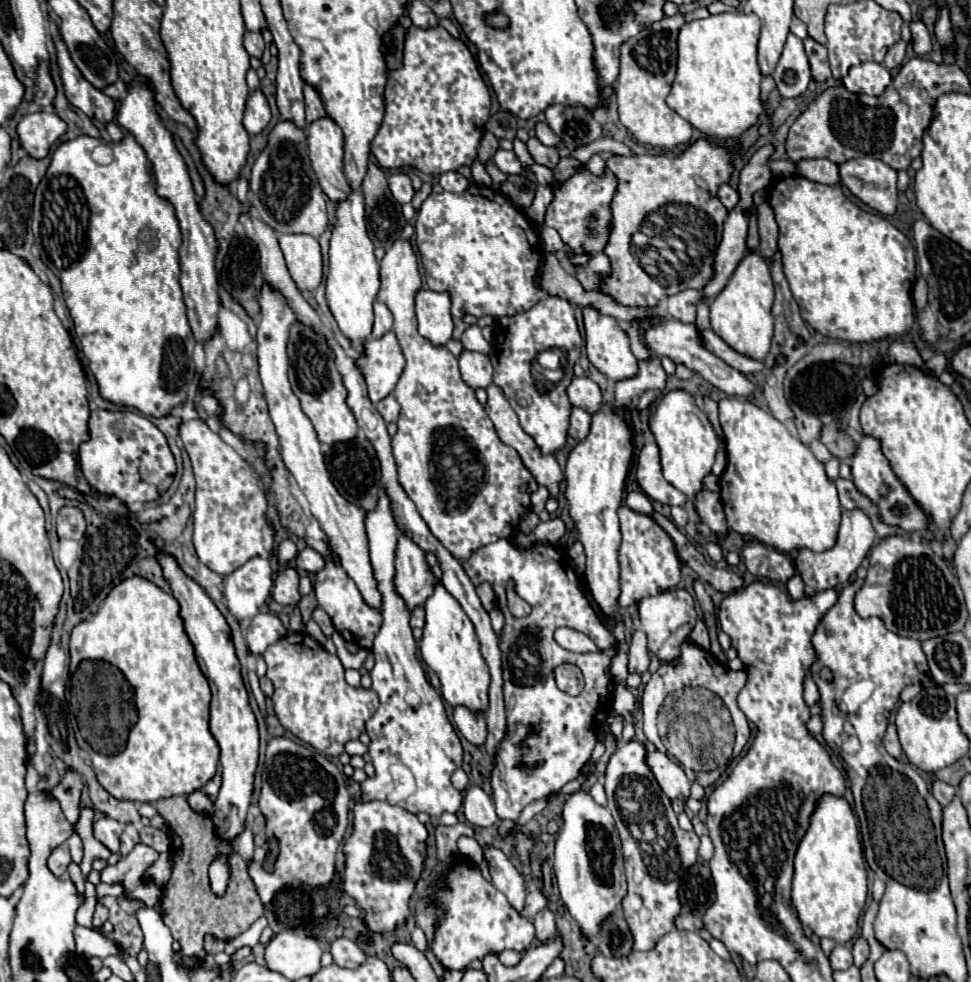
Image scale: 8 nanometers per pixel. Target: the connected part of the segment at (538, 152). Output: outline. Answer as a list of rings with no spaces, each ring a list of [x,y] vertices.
[[[530,138],[526,146],[528,146],[532,158],[534,158],[538,164],[544,164],[544,166],[548,166],[548,168],[554,168],[554,166],[558,164],[558,160],[560,160],[556,148],[554,148],[554,146],[544,146],[538,138]]]

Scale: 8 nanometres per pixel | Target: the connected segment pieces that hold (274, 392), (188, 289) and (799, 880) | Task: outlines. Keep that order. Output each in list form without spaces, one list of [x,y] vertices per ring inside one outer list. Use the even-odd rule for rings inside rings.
[[[264,282],[262,292],[260,292],[260,316],[262,320],[258,322],[258,364],[260,364],[260,380],[264,386],[264,396],[268,402],[268,412],[270,418],[276,426],[276,434],[280,438],[280,454],[284,460],[284,466],[288,472],[300,480],[306,486],[300,486],[300,490],[306,494],[310,502],[310,510],[314,518],[320,522],[322,530],[326,536],[334,542],[334,550],[340,556],[340,562],[348,576],[356,582],[358,590],[370,602],[370,606],[378,606],[378,590],[374,586],[374,572],[370,570],[370,556],[368,556],[368,546],[366,546],[366,530],[362,530],[362,510],[358,510],[354,504],[346,502],[336,490],[336,486],[330,480],[330,474],[324,464],[324,454],[320,448],[320,440],[316,436],[316,430],[312,422],[306,418],[306,414],[300,408],[298,398],[294,396],[290,382],[288,382],[288,356],[286,356],[286,338],[288,338],[288,328],[296,320],[294,310],[288,306],[286,298],[274,290],[270,284]]]
[[[140,78],[130,84],[128,94],[118,108],[118,124],[122,128],[126,128],[128,132],[132,132],[136,142],[144,148],[144,152],[154,168],[158,194],[162,198],[166,198],[176,210],[176,218],[178,218],[180,230],[182,230],[180,286],[184,292],[184,304],[188,306],[188,320],[190,320],[192,332],[194,332],[194,338],[200,342],[206,342],[214,336],[214,332],[218,328],[216,324],[218,324],[220,300],[218,300],[218,280],[216,280],[216,270],[214,270],[218,240],[216,240],[214,228],[200,214],[200,208],[198,208],[198,202],[196,202],[196,196],[192,190],[192,182],[186,172],[186,164],[172,142],[172,134],[160,122],[158,106],[154,106],[154,98],[150,98],[150,86],[146,86],[146,82],[142,82]]]
[[[824,794],[794,858],[792,904],[802,926],[808,926],[818,938],[832,938],[844,944],[858,930],[858,916],[864,908],[866,894],[868,876],[856,818],[844,798]]]

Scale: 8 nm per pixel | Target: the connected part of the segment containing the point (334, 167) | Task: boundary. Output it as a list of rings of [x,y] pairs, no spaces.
[[[320,118],[318,122],[312,122],[306,128],[306,132],[308,132],[310,162],[324,194],[332,202],[344,202],[350,196],[352,188],[348,178],[344,176],[342,130],[332,118]]]

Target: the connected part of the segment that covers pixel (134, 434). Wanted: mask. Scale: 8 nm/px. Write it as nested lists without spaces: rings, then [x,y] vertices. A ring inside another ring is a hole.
[[[98,410],[90,414],[90,440],[80,444],[80,468],[92,488],[118,498],[122,504],[158,500],[176,474],[166,436],[144,414],[130,410]]]

